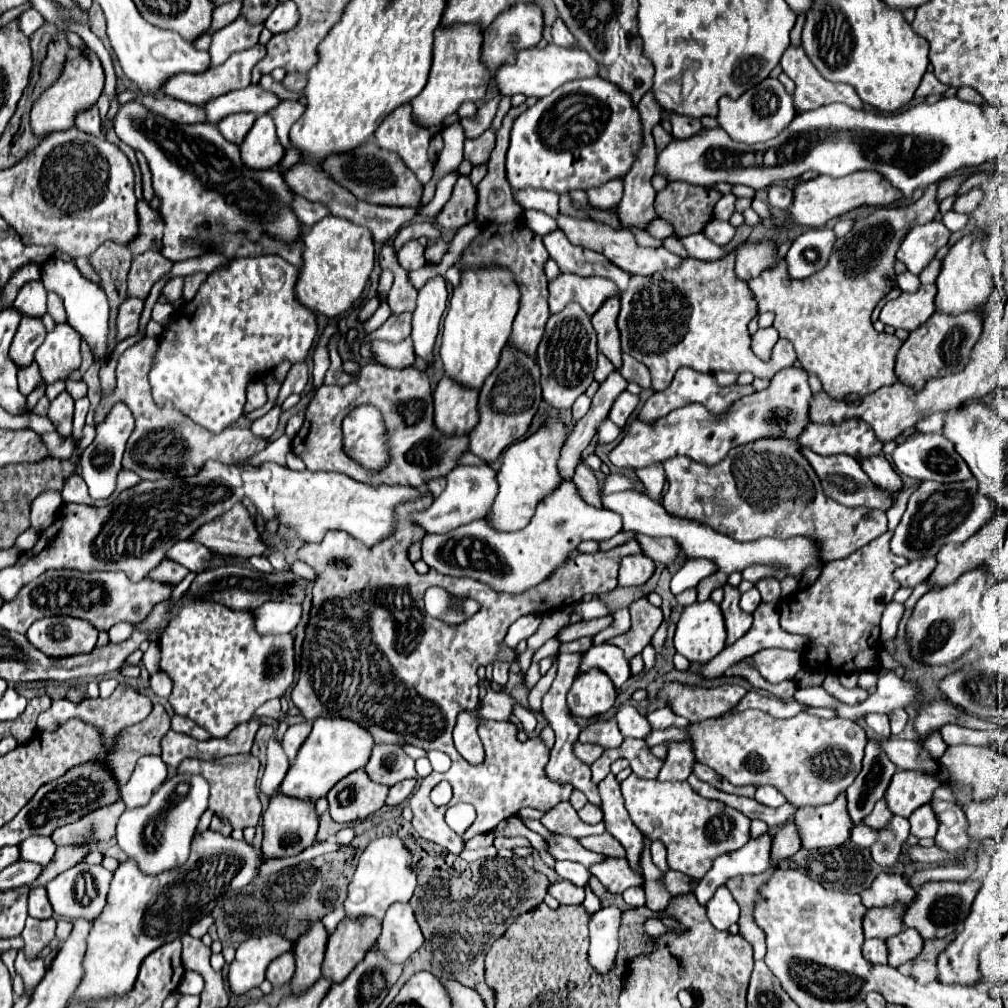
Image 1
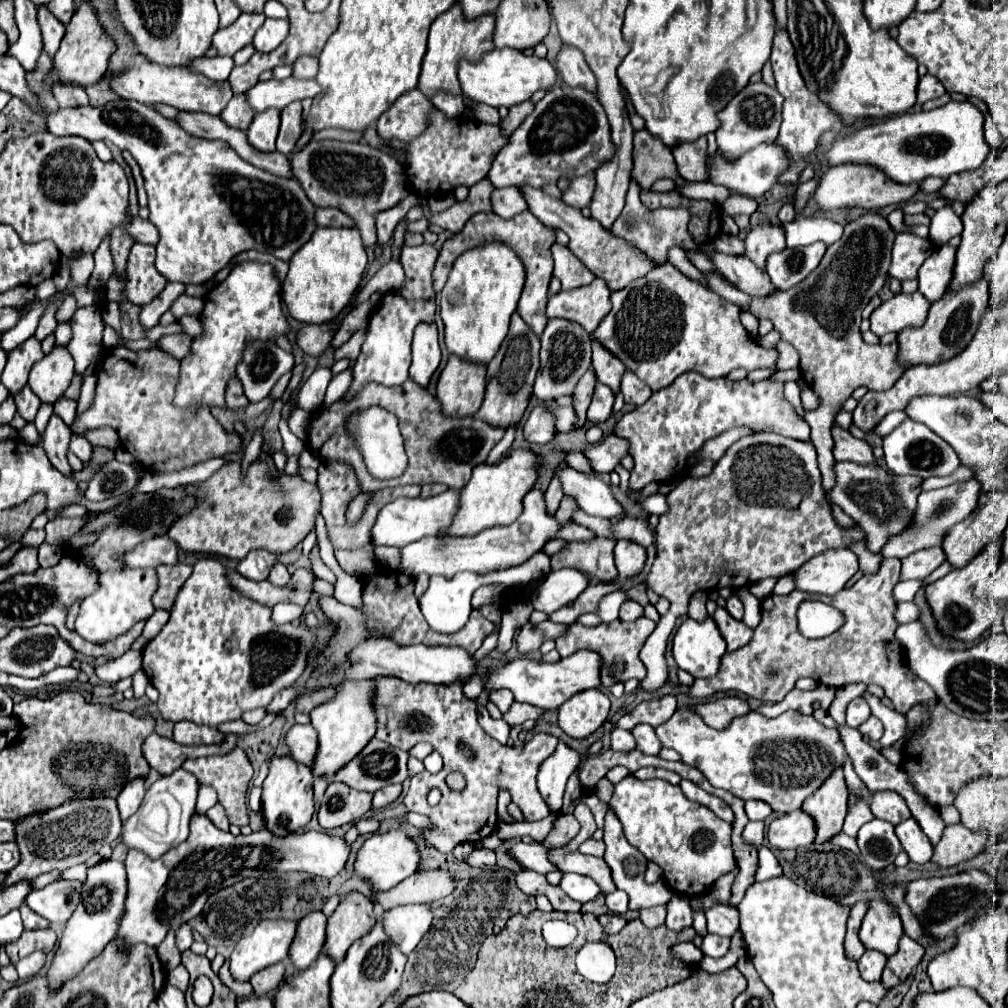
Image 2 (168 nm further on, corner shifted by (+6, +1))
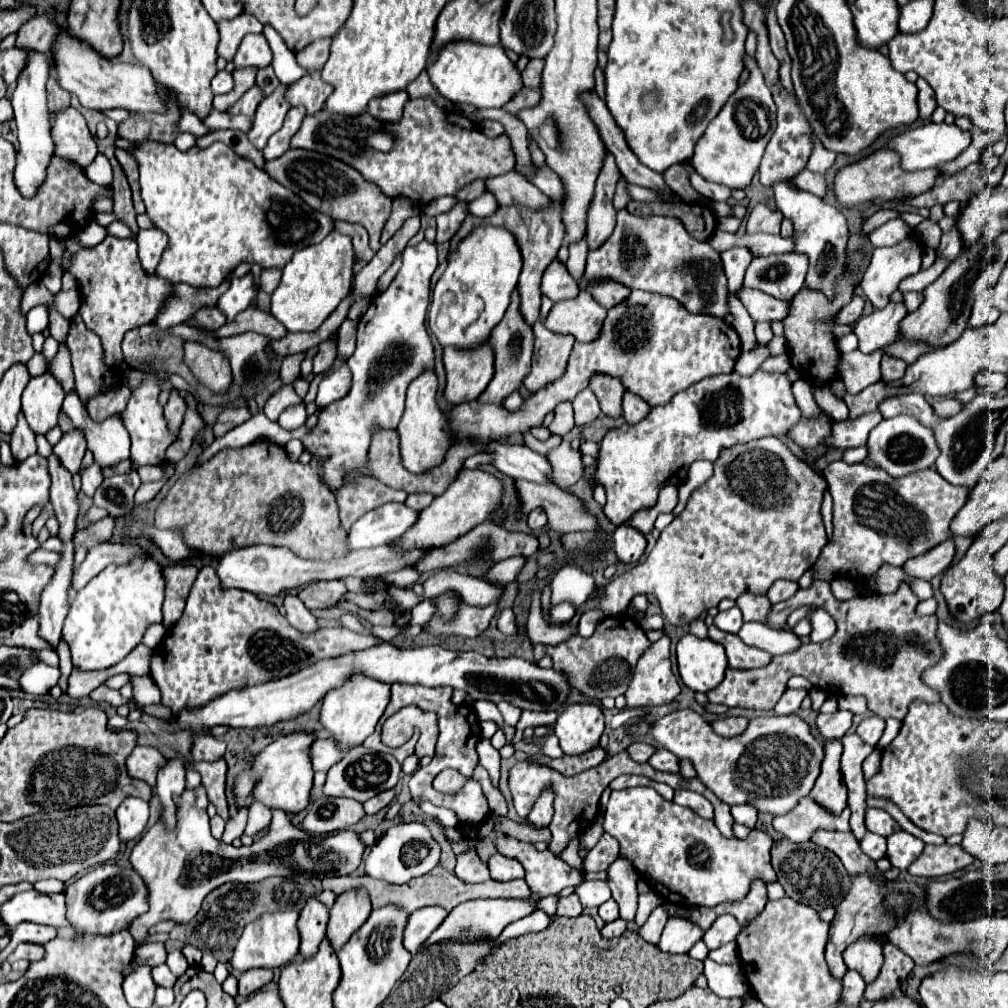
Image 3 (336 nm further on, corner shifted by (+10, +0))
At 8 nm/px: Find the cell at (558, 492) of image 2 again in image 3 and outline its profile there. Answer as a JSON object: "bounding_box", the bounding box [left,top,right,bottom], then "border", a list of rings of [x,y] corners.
{"bounding_box":[527,509,547,531],"border":[[[535,509],[535,513],[529,513],[529,517],[527,517],[527,525],[529,525],[531,531],[539,531],[539,529],[543,529],[543,527],[547,525],[547,517],[545,517],[545,513],[543,513],[541,509]]]}

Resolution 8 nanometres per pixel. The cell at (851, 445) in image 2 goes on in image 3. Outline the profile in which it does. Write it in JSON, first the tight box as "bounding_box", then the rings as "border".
{"bounding_box":[787,415,829,449],"border":[[[819,415],[819,417],[801,417],[789,431],[787,431],[787,437],[793,439],[799,447],[803,449],[817,449],[817,447],[823,447],[823,437],[827,437],[829,433],[829,419],[825,415]]]}

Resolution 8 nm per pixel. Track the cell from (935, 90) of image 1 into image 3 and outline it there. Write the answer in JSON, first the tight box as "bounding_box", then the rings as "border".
{"bounding_box":[915,79,937,121],"border":[[[917,79],[915,85],[919,89],[919,97],[917,97],[917,103],[919,103],[919,119],[927,121],[931,117],[931,113],[935,111],[935,107],[937,107],[935,93],[933,93],[933,89],[923,79]]]}

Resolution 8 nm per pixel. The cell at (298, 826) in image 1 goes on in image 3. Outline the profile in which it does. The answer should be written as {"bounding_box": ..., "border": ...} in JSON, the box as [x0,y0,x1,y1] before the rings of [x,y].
{"bounding_box":[255,731,315,813],"border":[[[293,731],[289,735],[279,737],[273,741],[259,759],[255,761],[255,771],[259,775],[259,783],[255,787],[255,799],[267,805],[269,809],[283,809],[287,813],[299,813],[309,805],[309,791],[313,785],[313,769],[311,769],[311,757],[309,747],[315,741],[315,735],[311,731]]]}

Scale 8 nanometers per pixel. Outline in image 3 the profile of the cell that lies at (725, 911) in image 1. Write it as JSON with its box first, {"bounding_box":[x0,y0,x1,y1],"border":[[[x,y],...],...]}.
{"bounding_box":[703,915,741,951],"border":[[[723,915],[723,917],[719,917],[711,925],[709,931],[705,931],[703,941],[705,941],[705,945],[707,945],[709,951],[711,949],[719,949],[721,945],[735,941],[735,937],[739,935],[739,931],[741,931],[739,921],[735,921],[735,917],[731,917],[731,915]]]}

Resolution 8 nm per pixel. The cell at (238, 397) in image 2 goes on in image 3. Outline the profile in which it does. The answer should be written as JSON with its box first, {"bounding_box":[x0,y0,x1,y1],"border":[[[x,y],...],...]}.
{"bounding_box":[185,343,231,393],"border":[[[185,343],[185,363],[195,377],[215,393],[223,393],[231,385],[231,367],[221,351],[201,343]]]}

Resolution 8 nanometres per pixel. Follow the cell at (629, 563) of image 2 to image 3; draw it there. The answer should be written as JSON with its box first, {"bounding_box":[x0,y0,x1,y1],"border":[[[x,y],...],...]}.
{"bounding_box":[615,525,647,563],"border":[[[619,525],[615,529],[615,553],[623,563],[635,563],[643,555],[647,541],[641,531],[631,525]]]}

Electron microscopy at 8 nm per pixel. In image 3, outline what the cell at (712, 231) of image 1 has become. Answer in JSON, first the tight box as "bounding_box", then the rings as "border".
{"bounding_box":[721,247,753,295],"border":[[[731,247],[721,253],[721,261],[723,261],[725,275],[729,279],[729,293],[731,295],[737,295],[741,291],[743,273],[745,273],[747,265],[751,263],[751,259],[753,259],[751,253],[747,253],[747,249],[743,249],[743,247]]]}

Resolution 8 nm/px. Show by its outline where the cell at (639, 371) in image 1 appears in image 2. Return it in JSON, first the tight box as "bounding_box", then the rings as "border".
{"bounding_box":[621,370,653,404],"border":[[[625,370],[623,380],[621,380],[621,392],[625,394],[625,402],[633,402],[633,404],[643,404],[649,400],[649,396],[653,394],[651,388],[647,388],[647,384],[643,380],[639,380],[639,376],[635,376],[635,372]]]}

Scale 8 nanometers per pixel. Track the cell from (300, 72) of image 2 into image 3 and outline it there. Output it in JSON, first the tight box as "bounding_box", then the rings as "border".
{"bounding_box":[295,39,333,73],"border":[[[319,39],[319,41],[307,45],[303,51],[295,53],[297,63],[299,63],[303,69],[309,69],[311,73],[321,71],[323,65],[327,63],[329,49],[331,49],[331,41],[333,41],[333,39]]]}

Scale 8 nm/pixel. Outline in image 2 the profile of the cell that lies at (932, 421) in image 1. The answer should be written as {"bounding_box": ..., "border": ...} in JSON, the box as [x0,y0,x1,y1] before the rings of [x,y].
{"bounding_box":[875,412,909,436],"border":[[[891,412],[891,414],[887,414],[885,418],[883,418],[883,422],[875,428],[875,432],[879,434],[879,436],[887,436],[889,432],[893,432],[893,428],[897,428],[901,422],[905,422],[909,416],[905,414],[905,412]]]}

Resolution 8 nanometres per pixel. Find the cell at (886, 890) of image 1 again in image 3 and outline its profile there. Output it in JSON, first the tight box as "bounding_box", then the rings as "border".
{"bounding_box":[843,937,883,985],"border":[[[863,937],[845,949],[843,961],[849,971],[857,971],[863,977],[863,981],[869,985],[871,981],[875,981],[883,963],[881,947],[883,947],[881,939]]]}

